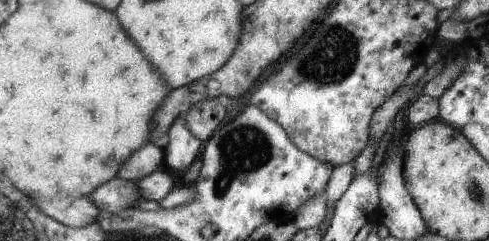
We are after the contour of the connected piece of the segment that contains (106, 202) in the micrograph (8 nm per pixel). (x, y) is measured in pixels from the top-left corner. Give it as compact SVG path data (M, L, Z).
M120 178L110 179L110 181L102 183L100 187L96 187L87 196L94 207L108 213L133 208L134 203L142 200L142 195L138 195L138 191L136 191L135 181Z

